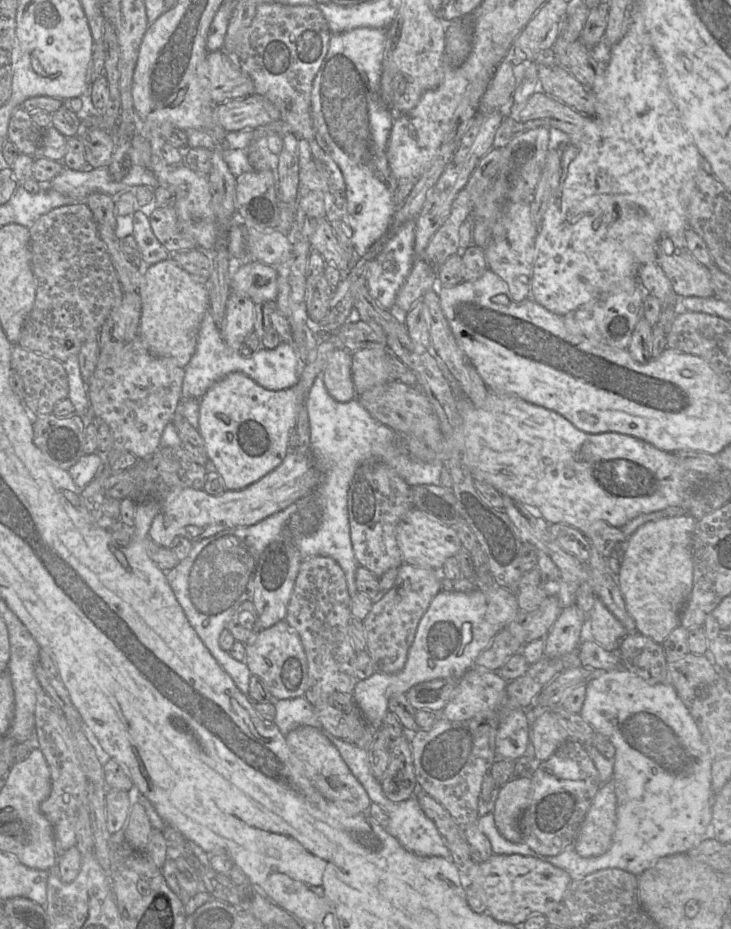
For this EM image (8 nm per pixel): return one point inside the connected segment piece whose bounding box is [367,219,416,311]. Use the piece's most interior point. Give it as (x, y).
(388, 271)

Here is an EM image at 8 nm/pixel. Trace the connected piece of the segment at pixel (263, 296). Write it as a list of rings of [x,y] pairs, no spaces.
[[[250,261],[238,267],[230,278],[231,291],[257,303],[274,303],[278,295],[278,272],[274,267]]]

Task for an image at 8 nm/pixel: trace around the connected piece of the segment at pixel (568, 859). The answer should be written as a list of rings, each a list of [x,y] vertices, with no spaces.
[[[624,669],[600,672],[587,682],[585,700],[579,715],[595,732],[606,736],[614,745],[613,782],[617,798],[616,827],[609,849],[601,856],[581,857],[575,849],[556,856],[538,858],[558,868],[568,868],[572,881],[607,868],[618,868],[639,876],[662,857],[687,853],[711,832],[712,789],[711,755],[701,732],[670,682],[650,684]]]

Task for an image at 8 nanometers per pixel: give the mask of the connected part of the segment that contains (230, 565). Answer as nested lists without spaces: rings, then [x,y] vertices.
[[[322,372],[317,375],[306,400],[306,409],[310,425],[309,457],[312,468],[316,472],[316,486],[308,494],[298,499],[287,508],[270,515],[262,521],[243,527],[223,530],[211,537],[193,543],[189,555],[175,567],[166,572],[167,581],[182,607],[184,614],[199,638],[212,656],[232,678],[237,688],[253,703],[249,694],[249,679],[251,672],[244,661],[235,660],[219,645],[221,632],[227,628],[235,610],[246,600],[251,600],[254,589],[254,578],[258,562],[263,551],[274,542],[289,543],[300,552],[302,559],[312,556],[328,556],[334,559],[342,568],[347,580],[349,595],[352,597],[358,590],[355,574],[359,566],[350,539],[348,520],[348,491],[357,466],[369,458],[381,459],[389,464],[409,486],[441,484],[442,461],[422,461],[406,453],[398,443],[398,435],[388,426],[382,424],[360,404],[357,399],[348,403],[335,401],[328,393]]]

